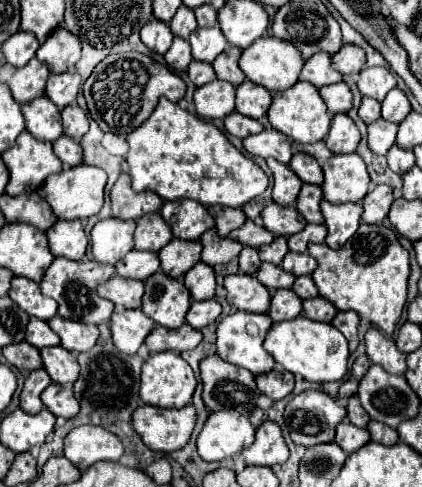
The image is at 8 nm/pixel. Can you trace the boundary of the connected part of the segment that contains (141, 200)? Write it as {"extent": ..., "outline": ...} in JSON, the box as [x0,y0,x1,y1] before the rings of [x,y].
{"extent":[110,174,164,220],"outline":[[[122,174],[114,188],[110,190],[112,200],[112,216],[120,220],[138,220],[144,214],[160,212],[164,200],[156,196],[156,192],[132,192],[130,176]]]}

